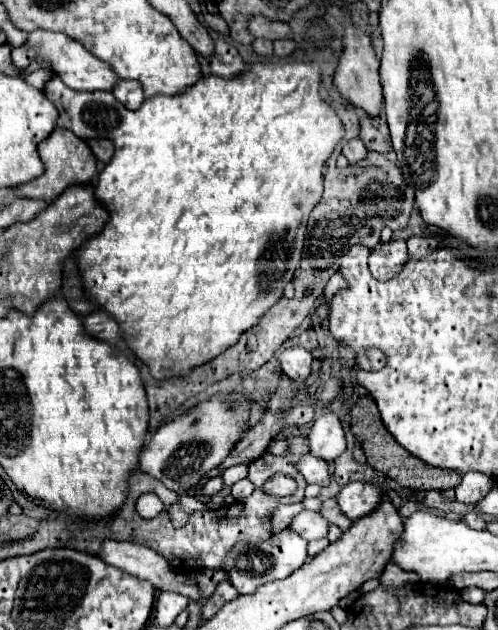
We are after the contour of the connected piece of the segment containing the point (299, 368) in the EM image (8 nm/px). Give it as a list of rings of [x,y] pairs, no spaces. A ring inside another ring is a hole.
[[[292,346],[282,352],[280,356],[280,368],[282,372],[292,380],[306,380],[312,370],[312,356],[308,350],[300,346]]]

